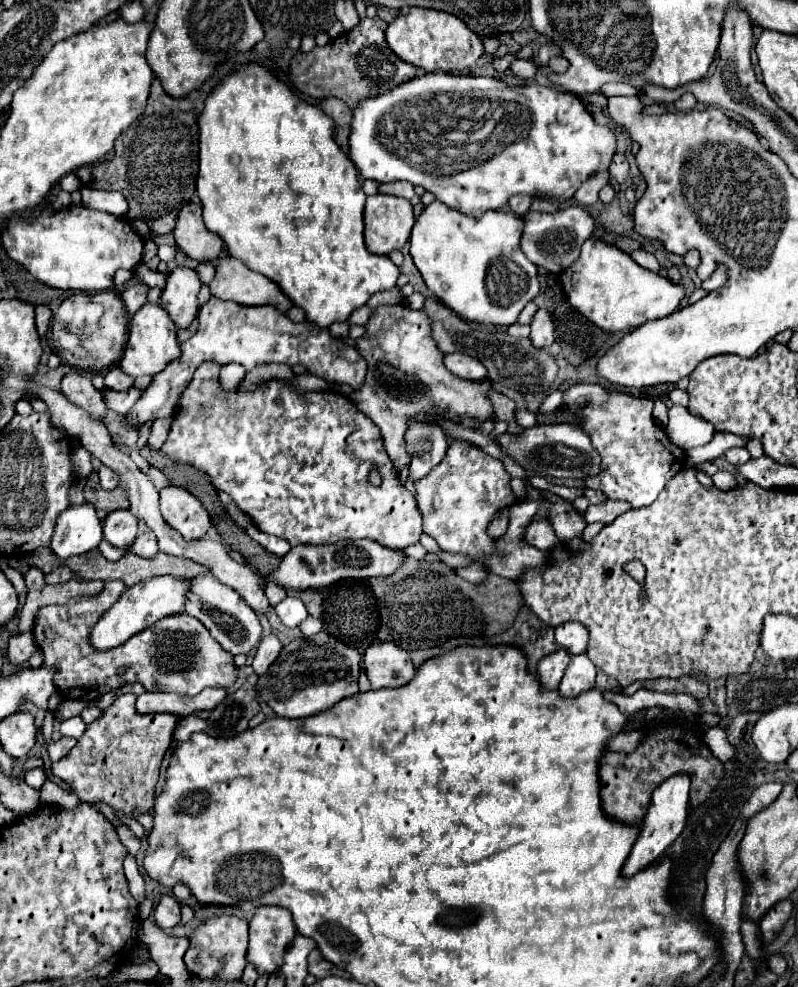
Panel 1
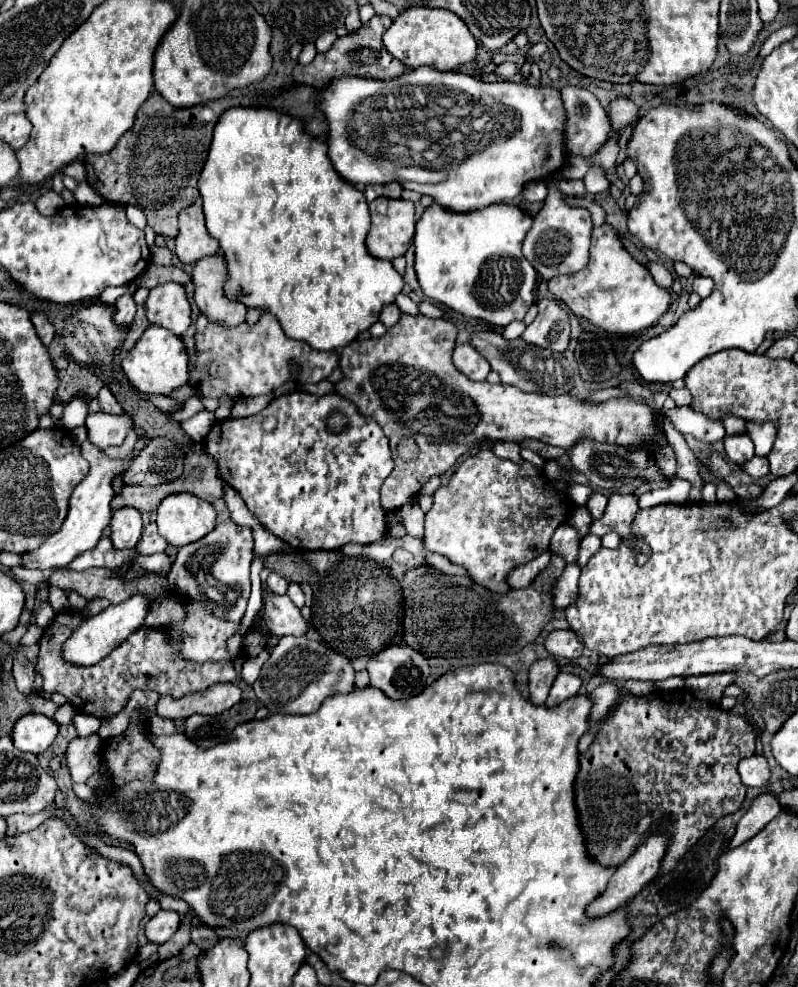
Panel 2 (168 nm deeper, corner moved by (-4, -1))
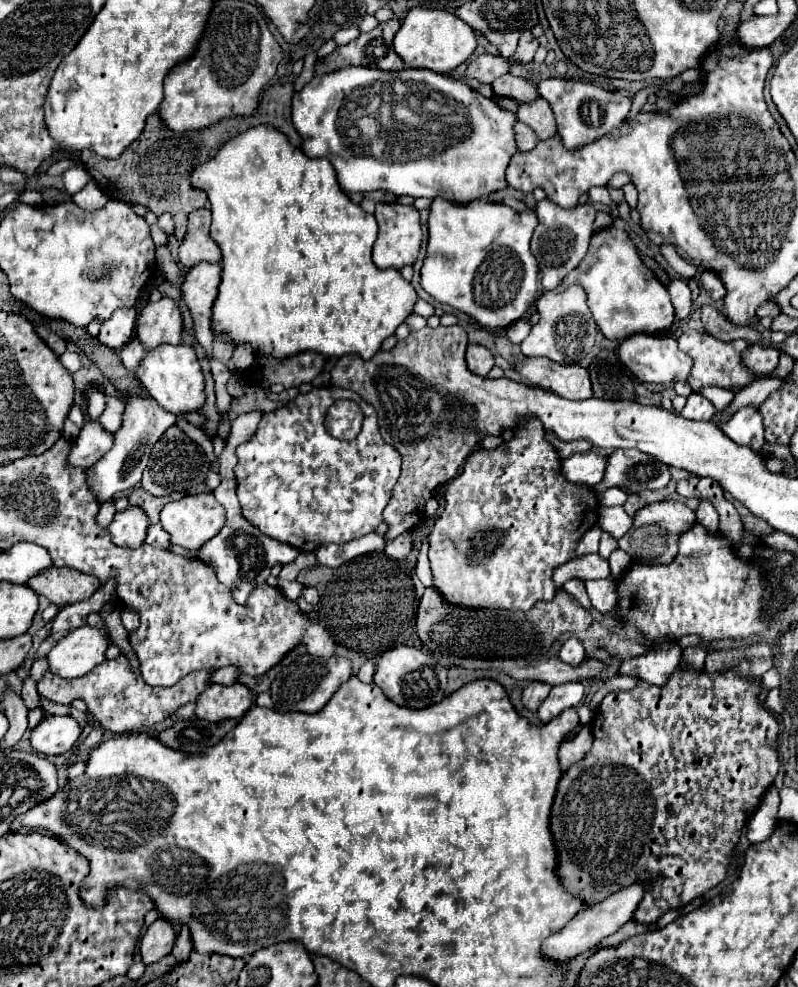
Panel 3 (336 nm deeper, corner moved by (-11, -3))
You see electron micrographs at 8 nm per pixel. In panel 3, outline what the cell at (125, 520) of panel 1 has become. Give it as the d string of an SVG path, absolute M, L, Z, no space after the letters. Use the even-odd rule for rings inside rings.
M127 507L121 513L115 513L113 523L109 525L111 541L119 547L137 549L145 541L149 521L147 515L143 515L141 507Z

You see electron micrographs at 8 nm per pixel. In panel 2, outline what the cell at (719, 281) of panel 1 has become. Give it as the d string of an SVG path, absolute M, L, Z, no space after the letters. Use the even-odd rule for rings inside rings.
M698 275L698 277L694 279L694 283L692 283L692 291L698 293L698 295L704 299L704 297L708 297L708 295L712 293L712 281L710 281L708 277L700 277L700 275Z

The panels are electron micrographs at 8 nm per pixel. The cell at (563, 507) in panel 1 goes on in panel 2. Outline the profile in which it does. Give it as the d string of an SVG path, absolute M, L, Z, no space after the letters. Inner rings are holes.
M614 493L608 501L606 513L602 515L602 519L594 519L590 525L590 533L602 537L610 531L616 531L620 535L626 535L628 527L634 521L634 515L638 513L638 497L636 495L622 495L622 493Z

